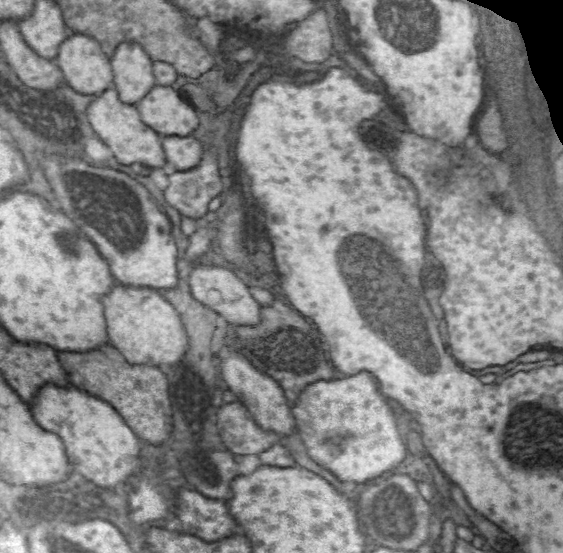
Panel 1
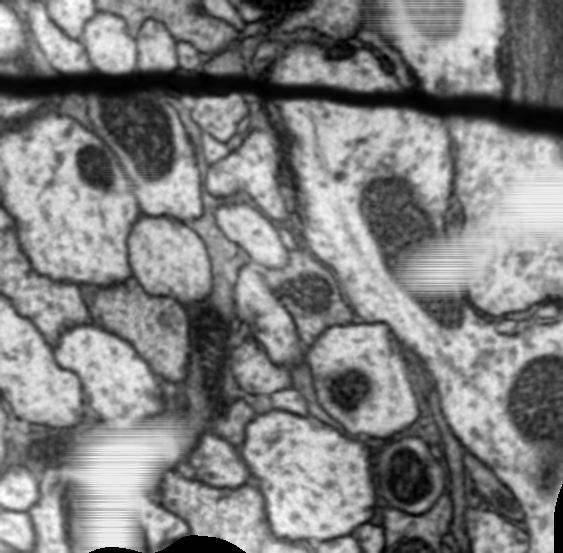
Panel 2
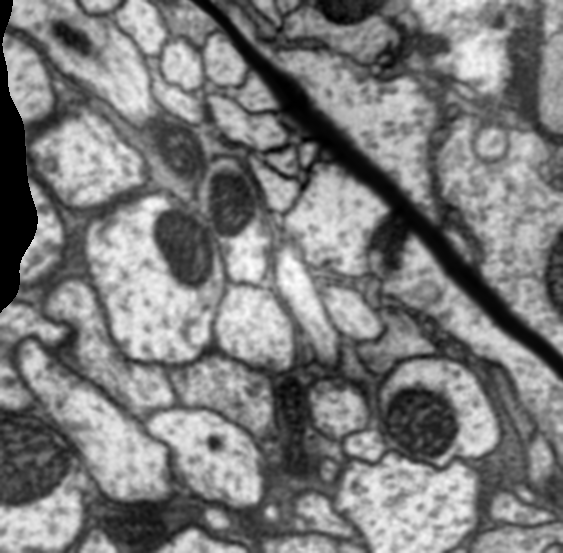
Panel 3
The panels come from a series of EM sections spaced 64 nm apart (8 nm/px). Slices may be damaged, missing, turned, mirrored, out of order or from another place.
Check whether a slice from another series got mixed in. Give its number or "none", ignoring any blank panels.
none

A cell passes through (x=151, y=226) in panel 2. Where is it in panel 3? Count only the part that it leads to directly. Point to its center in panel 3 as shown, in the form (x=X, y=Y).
(x=249, y=326)

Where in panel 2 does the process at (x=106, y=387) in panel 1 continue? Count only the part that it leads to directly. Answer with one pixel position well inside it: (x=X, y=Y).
(x=159, y=329)

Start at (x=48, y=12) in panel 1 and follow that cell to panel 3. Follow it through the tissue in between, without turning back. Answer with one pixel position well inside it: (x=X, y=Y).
(x=145, y=24)

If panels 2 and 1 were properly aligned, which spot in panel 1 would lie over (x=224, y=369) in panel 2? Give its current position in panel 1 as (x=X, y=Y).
(x=211, y=432)

